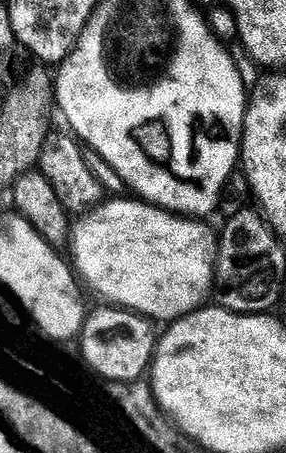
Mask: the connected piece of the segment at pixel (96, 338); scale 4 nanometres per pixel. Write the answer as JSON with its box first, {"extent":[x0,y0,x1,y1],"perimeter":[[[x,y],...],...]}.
{"extent":[78,304,158,377],"perimeter":[[[113,304],[99,305],[89,312],[80,332],[78,344],[84,358],[96,365],[102,373],[112,377],[134,377],[148,369],[155,358],[158,335],[152,331],[147,318]]]}

